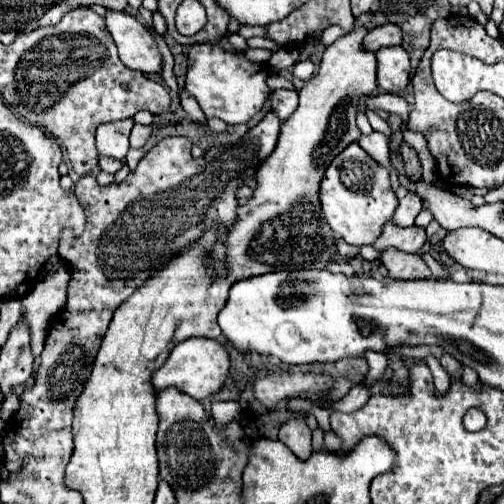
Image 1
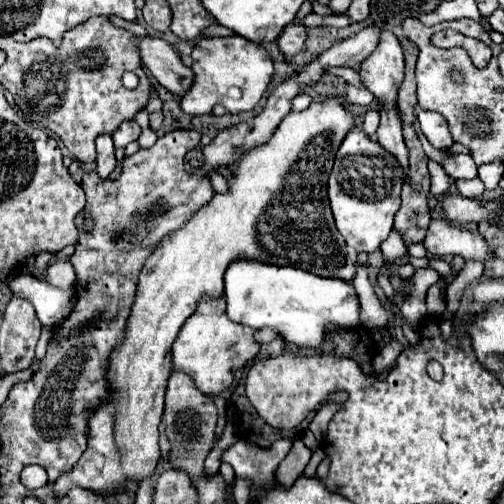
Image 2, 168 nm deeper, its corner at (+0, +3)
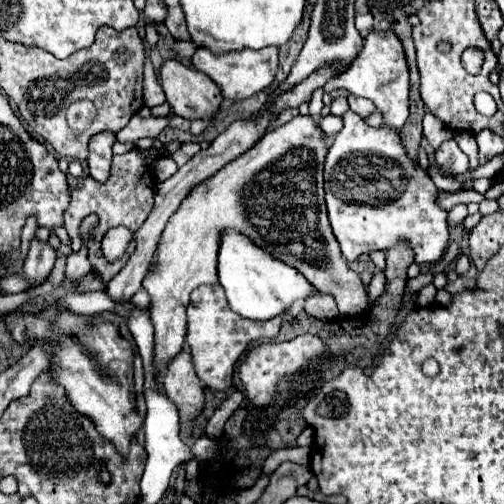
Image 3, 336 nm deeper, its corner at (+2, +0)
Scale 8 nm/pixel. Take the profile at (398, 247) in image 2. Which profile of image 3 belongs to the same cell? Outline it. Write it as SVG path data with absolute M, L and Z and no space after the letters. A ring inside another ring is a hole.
M376 271L374 279L370 281L368 291L366 291L368 301L370 301L370 303L372 303L372 301L376 301L376 299L384 293L384 287L386 287L386 277L384 277L384 273L382 273L382 271Z

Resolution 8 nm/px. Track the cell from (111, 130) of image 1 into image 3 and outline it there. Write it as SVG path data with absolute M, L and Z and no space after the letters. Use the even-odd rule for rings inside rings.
M144 107L130 119L130 123L122 131L118 131L118 141L122 141L122 143L132 141L134 143L142 137L156 139L166 127L168 127L168 117L152 117L150 109Z

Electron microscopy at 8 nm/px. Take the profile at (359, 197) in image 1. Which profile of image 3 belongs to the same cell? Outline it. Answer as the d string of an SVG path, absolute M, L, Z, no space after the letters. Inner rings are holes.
M346 111L342 121L344 129L334 137L324 163L328 219L342 255L348 261L356 261L364 253L388 251L408 241L418 265L438 261L450 237L446 225L448 213L436 203L440 191L432 179L406 155L396 129L368 127L352 111Z

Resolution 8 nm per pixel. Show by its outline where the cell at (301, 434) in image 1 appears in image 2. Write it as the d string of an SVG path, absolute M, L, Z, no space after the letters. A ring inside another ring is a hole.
M300 436L292 438L292 450L288 452L288 456L284 458L284 462L278 466L276 470L276 478L280 484L284 486L292 486L294 480L304 472L308 460L310 460L310 450L306 448L306 444L302 442Z

